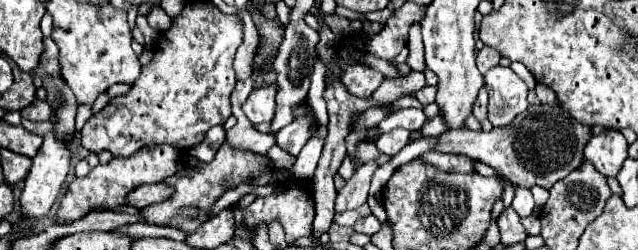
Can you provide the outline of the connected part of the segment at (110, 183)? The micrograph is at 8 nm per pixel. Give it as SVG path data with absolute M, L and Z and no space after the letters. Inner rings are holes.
M158 145L158 147L142 147L142 151L136 151L136 155L130 155L128 159L110 159L106 165L96 165L86 177L74 179L68 187L68 193L62 199L62 207L58 211L58 221L74 221L86 215L94 205L102 207L118 207L124 203L124 197L128 191L142 183L156 183L164 181L168 175L176 171L176 161L180 157L180 151L174 147Z

